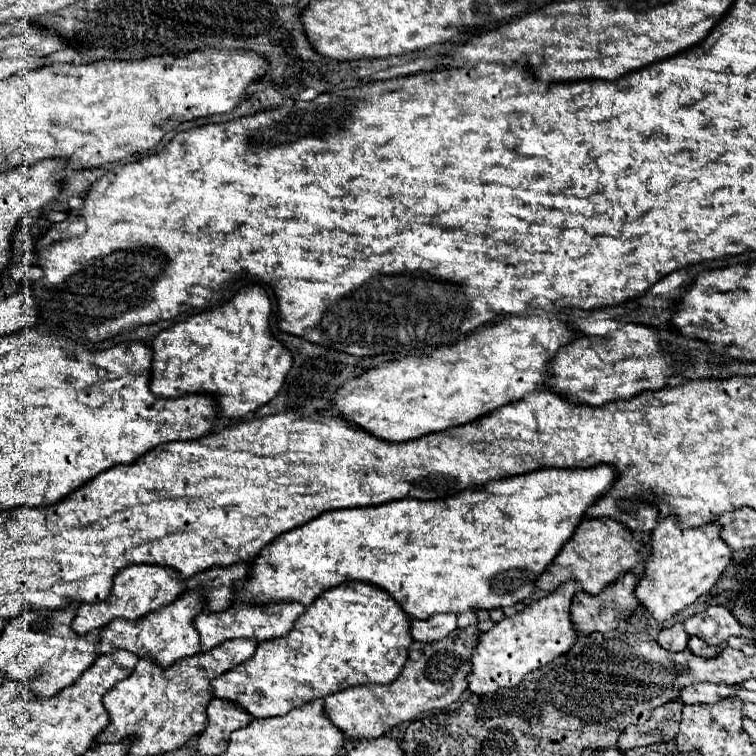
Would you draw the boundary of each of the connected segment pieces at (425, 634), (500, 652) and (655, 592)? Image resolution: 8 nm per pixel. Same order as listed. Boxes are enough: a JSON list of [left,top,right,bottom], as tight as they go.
[[411,613,457,641],[469,581,581,695],[635,515,733,623]]

